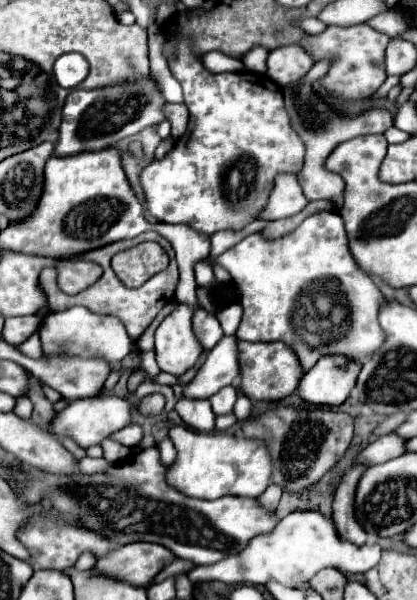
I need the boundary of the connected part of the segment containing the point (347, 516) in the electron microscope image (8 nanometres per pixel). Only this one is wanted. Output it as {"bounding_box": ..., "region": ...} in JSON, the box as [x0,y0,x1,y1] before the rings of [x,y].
{"bounding_box":[332,465,366,545],"region":[[[352,465],[342,477],[332,503],[332,521],[334,521],[334,527],[338,529],[338,535],[344,541],[350,541],[354,545],[366,543],[366,533],[354,517],[354,491],[362,473],[364,469],[360,469],[358,465]]]}

